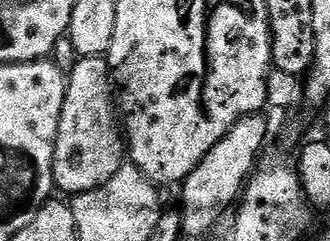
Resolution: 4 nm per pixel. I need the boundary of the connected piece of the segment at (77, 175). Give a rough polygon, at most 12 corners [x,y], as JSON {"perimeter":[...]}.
{"perimeter":[[105,57],[68,74],[55,187],[90,192],[126,146]]}

